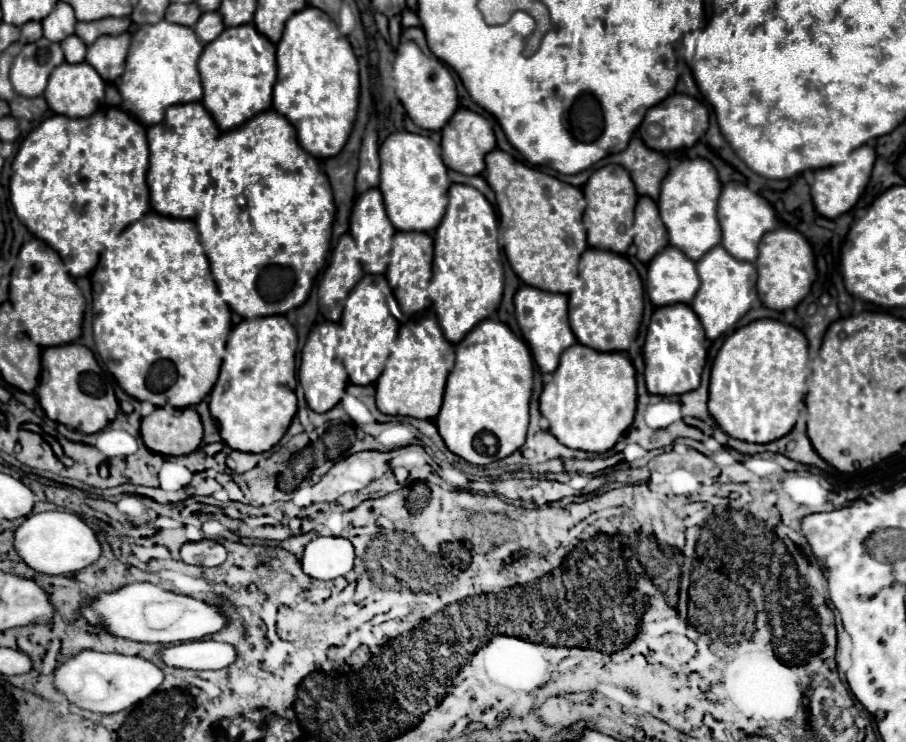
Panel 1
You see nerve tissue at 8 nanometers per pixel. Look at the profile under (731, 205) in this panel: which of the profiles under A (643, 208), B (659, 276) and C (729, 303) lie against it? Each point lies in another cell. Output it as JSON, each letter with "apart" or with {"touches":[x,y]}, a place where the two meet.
{"A":"apart","B":"apart","C":{"touches":[735,257]}}

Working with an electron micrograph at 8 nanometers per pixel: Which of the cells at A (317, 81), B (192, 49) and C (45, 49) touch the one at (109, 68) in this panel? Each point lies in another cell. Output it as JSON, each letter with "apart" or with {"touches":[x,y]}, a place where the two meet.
{"A":"apart","B":{"touches":[126,58]},"C":"apart"}

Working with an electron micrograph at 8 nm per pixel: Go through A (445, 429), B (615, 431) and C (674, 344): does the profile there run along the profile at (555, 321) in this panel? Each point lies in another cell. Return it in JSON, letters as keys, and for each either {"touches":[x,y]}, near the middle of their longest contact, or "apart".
{"A":{"touches":[527,345]},"B":{"touches":[560,355]},"C":"apart"}

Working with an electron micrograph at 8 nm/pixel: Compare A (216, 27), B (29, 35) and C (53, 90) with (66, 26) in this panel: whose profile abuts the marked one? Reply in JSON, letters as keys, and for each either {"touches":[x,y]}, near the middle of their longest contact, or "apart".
{"A":"apart","B":{"touches":[42,29]},"C":"apart"}

